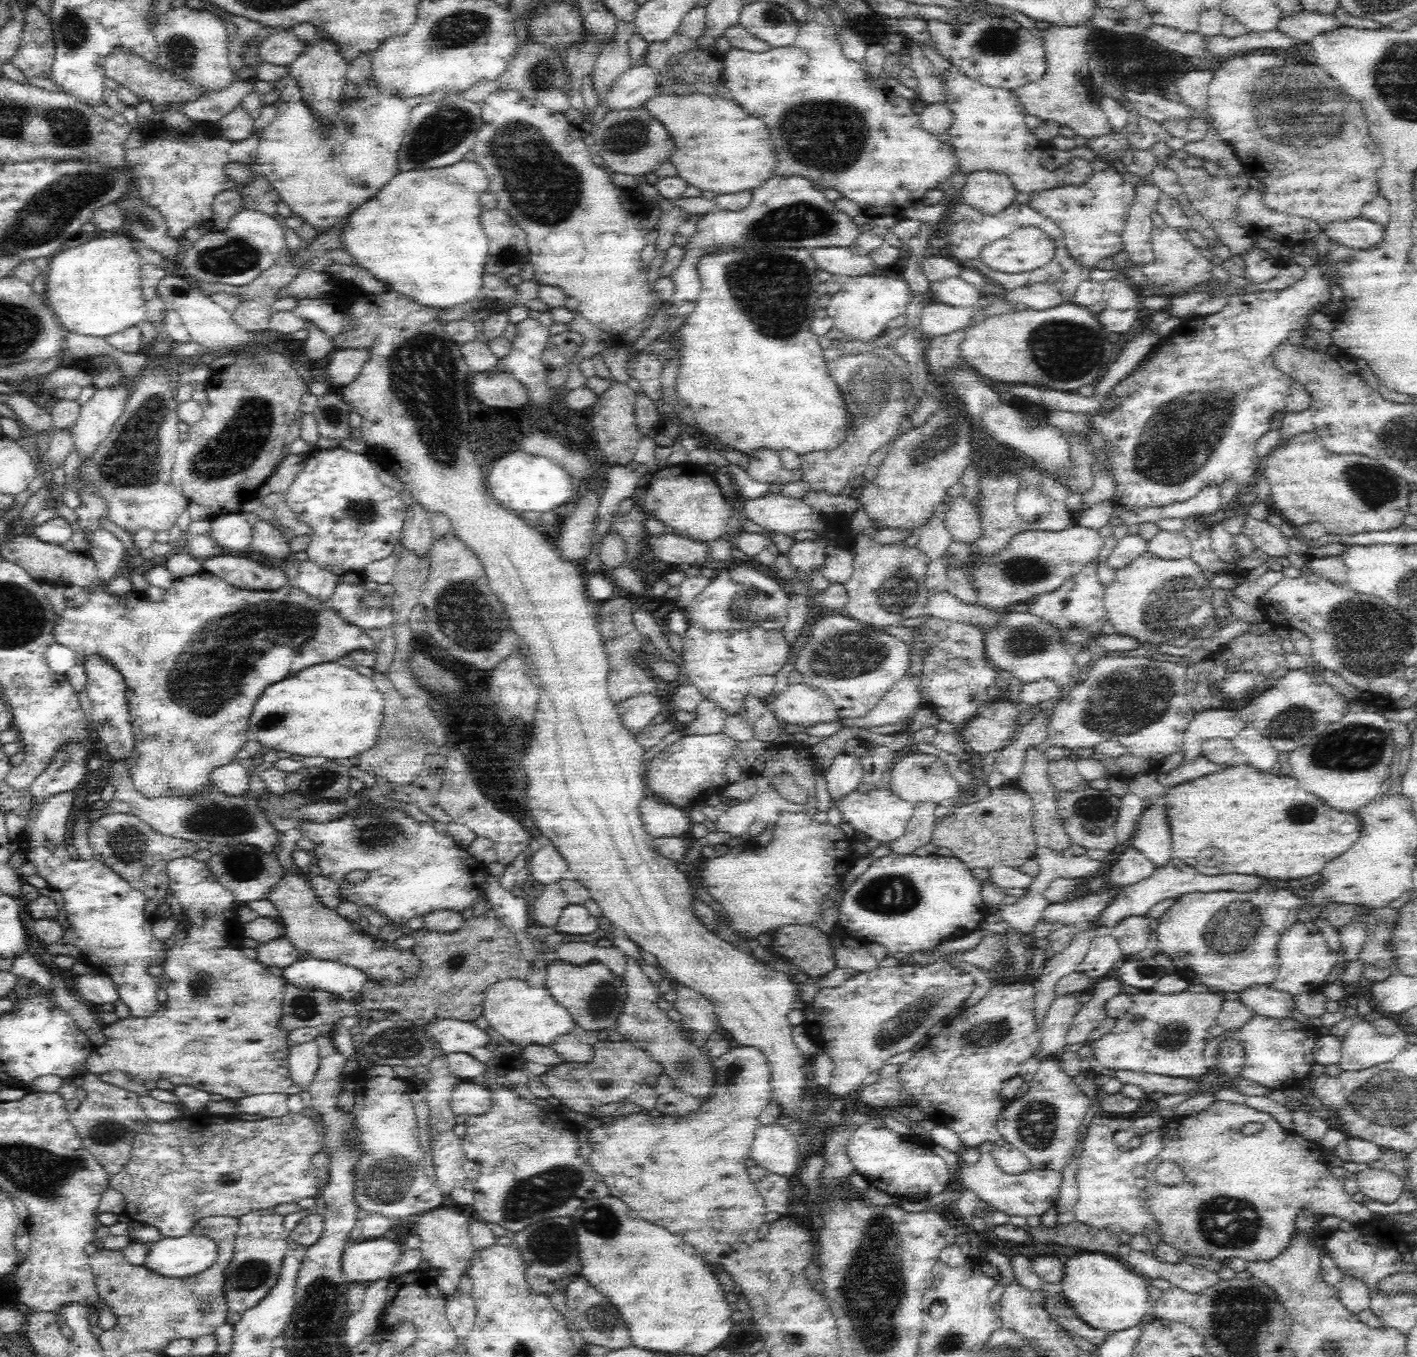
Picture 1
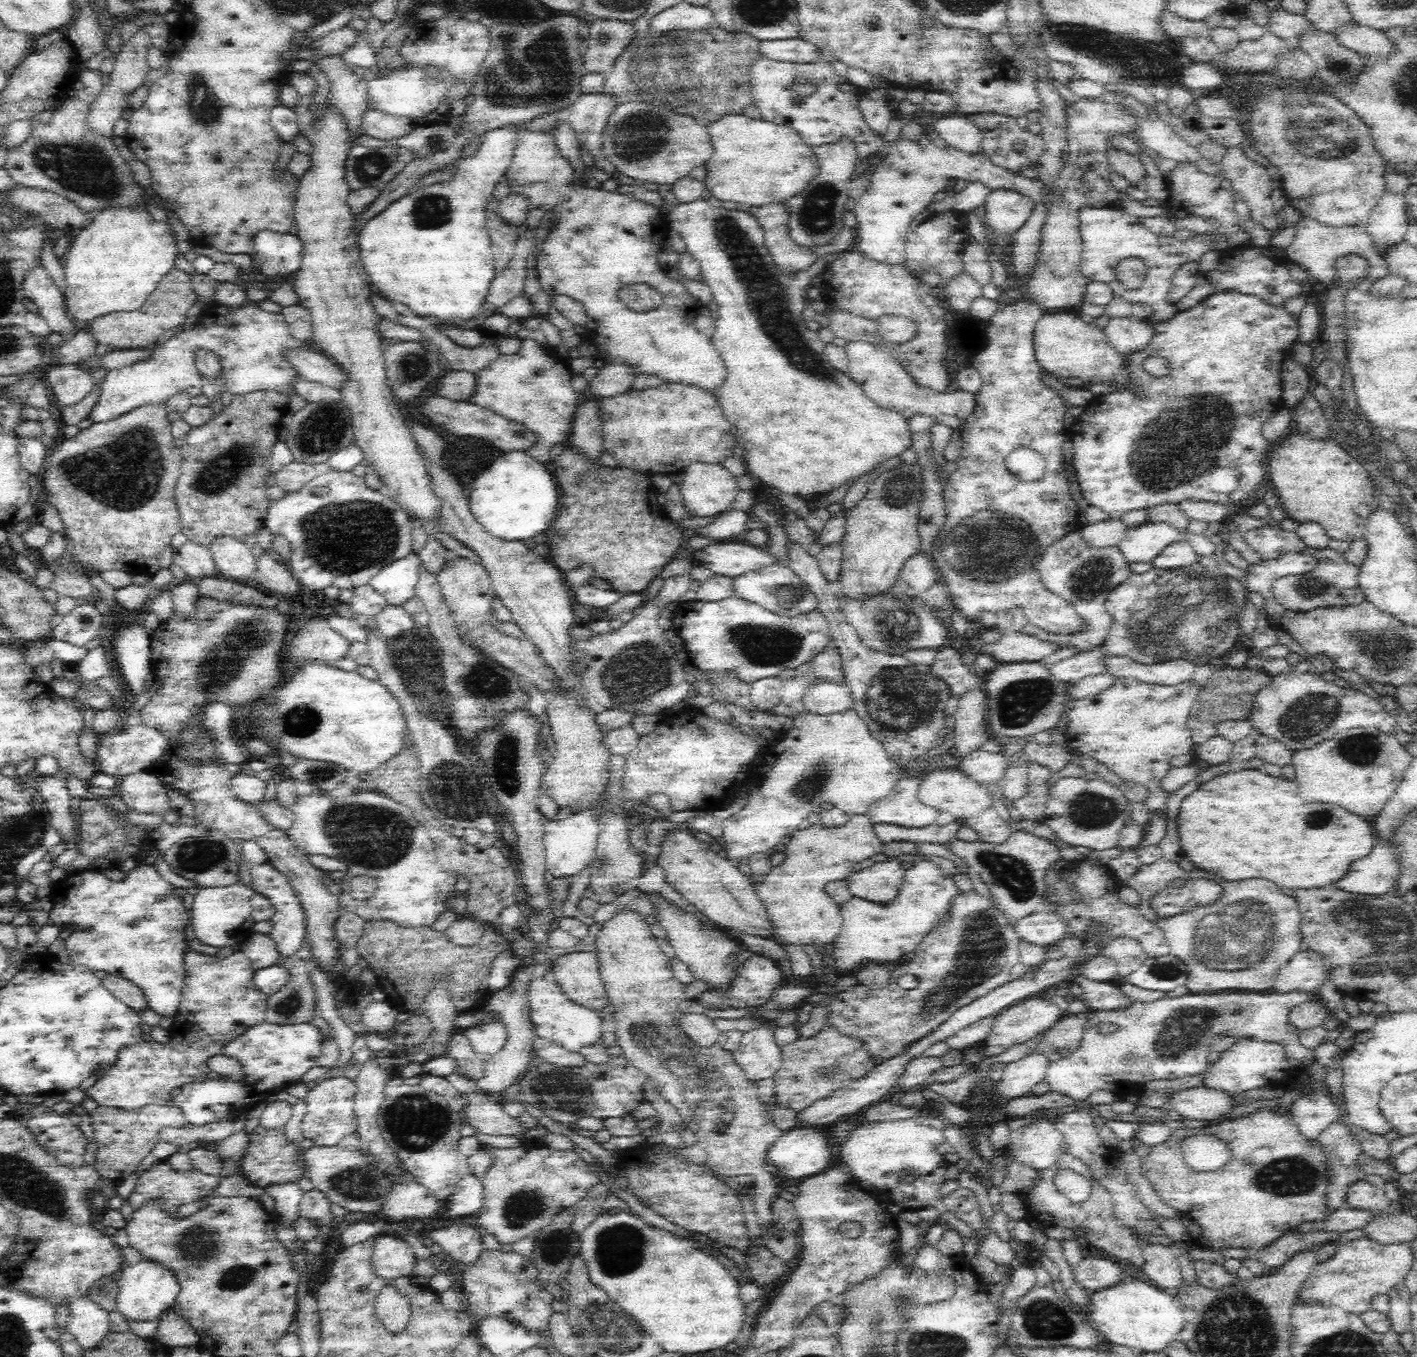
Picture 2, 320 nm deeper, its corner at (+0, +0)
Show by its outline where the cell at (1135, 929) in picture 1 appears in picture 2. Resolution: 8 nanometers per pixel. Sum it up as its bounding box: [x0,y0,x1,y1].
[1101,938,1149,977]

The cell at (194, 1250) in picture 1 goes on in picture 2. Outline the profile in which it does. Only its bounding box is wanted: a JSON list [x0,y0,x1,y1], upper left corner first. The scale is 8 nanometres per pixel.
[114,1261,178,1322]

